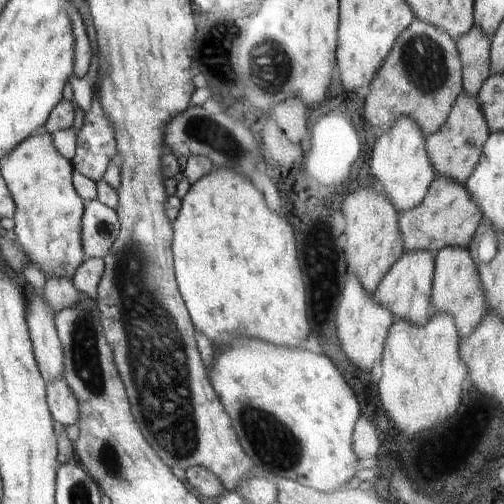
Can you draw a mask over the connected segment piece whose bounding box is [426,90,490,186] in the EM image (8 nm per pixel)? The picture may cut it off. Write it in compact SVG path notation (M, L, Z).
M463 90L444 126L426 138L426 152L429 152L436 176L448 176L454 182L465 186L466 181L477 170L489 133L490 127L486 124L486 117L482 114L477 96L470 96Z

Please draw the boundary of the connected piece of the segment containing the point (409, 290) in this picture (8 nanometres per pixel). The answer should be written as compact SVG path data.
M418 250L418 252L406 252L401 254L390 272L382 282L378 284L376 292L373 294L374 300L390 310L394 319L406 320L414 326L424 326L434 313L433 305L433 279L434 279L435 256L428 250Z

